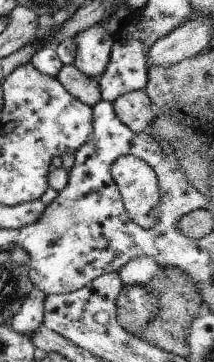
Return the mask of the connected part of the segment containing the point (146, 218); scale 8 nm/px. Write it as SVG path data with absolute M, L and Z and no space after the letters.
M124 155L111 164L122 208L131 221L143 229L153 227L157 207L157 180L154 171L133 155Z

